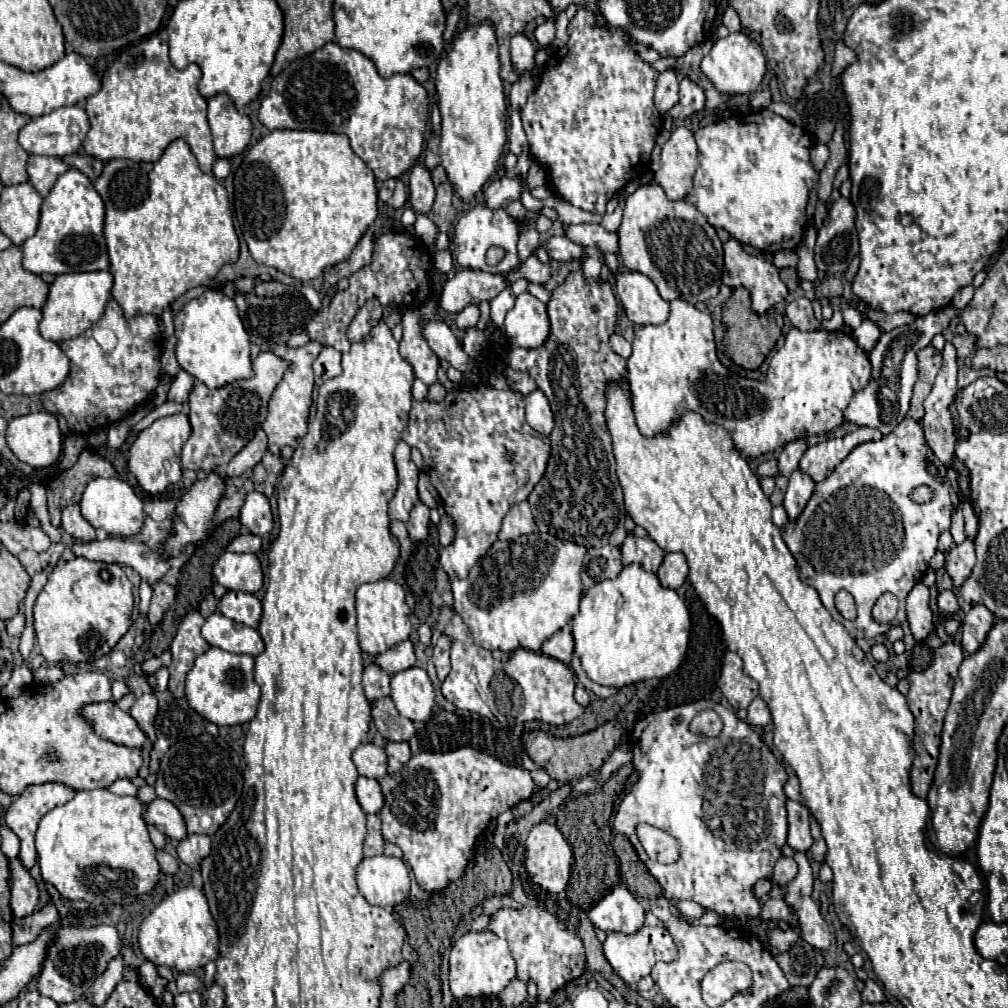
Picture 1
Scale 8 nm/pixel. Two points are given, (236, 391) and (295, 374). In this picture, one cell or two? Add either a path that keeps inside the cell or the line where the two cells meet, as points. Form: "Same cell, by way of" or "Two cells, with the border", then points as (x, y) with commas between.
Two cells, with the border (262, 429), (263, 422), (265, 422), (267, 417), (271, 396), (279, 382), (283, 379), (285, 370), (290, 366), (290, 361), (278, 357), (270, 349)

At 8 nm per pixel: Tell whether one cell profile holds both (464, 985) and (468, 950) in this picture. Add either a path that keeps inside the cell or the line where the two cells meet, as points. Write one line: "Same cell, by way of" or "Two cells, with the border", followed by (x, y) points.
Same cell, by way of (468, 968)

